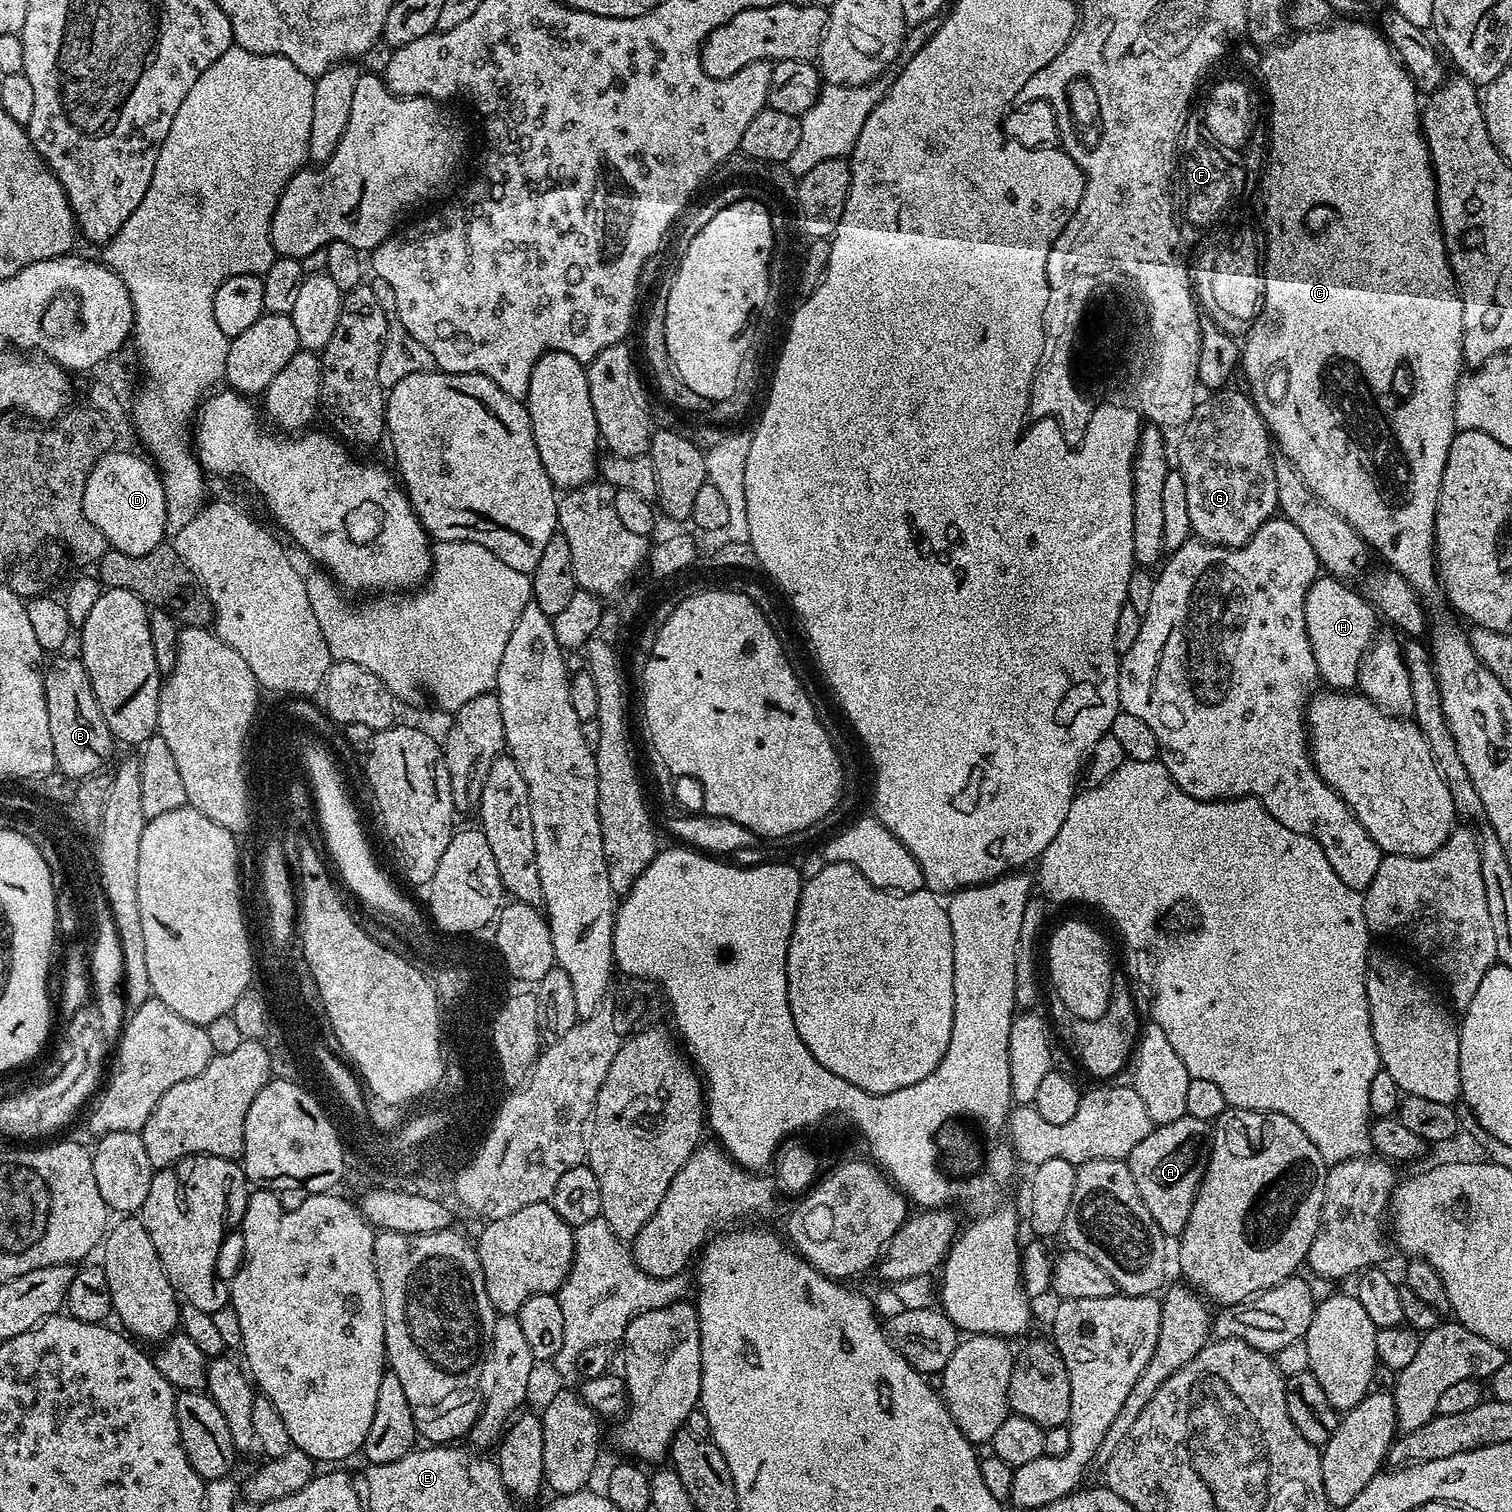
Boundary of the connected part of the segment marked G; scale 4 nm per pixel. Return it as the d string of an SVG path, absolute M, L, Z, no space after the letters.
M1229 390L1217 393L1214 398L1206 401L1204 399L1197 403L1194 414L1191 415L1190 421L1184 424L1179 433L1178 448L1174 450L1174 456L1178 458L1178 470L1183 475L1183 481L1186 484L1186 502L1189 503L1189 515L1193 535L1204 541L1204 543L1222 545L1226 548L1242 548L1244 544L1250 540L1257 533L1264 523L1277 513L1279 504L1278 500L1278 486L1275 457L1272 456L1274 446L1268 428L1264 424L1260 411L1256 408L1251 397L1244 391L1242 392L1228 392Z

